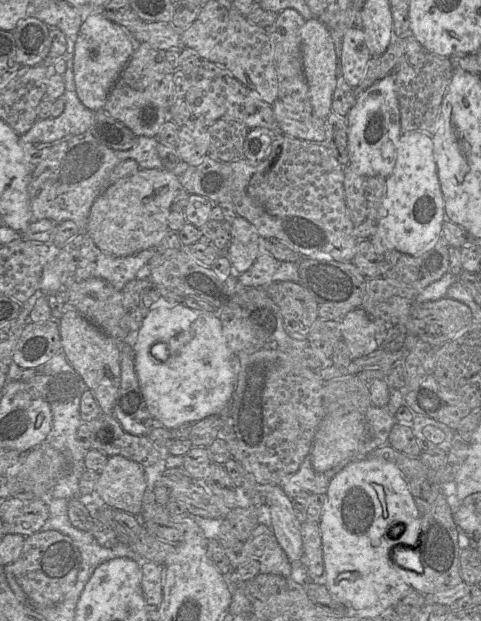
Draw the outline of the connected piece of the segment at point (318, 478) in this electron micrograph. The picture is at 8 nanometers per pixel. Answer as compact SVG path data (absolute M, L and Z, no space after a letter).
M308 455L295 473L282 479L280 486L290 499L293 499L301 491L325 494L331 479L347 463L348 462L341 462L333 469L325 472L316 472L312 466L311 457Z

